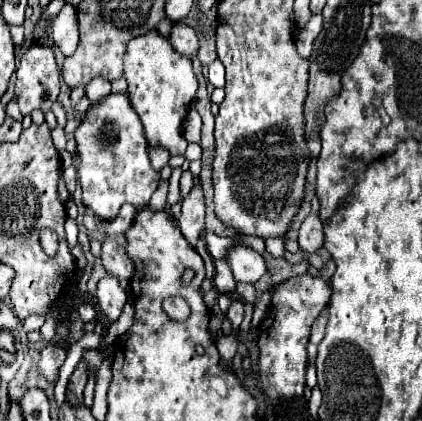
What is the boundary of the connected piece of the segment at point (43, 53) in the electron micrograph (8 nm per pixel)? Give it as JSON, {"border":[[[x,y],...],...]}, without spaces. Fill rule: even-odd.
{"border":[[[34,43],[22,57],[20,67],[16,71],[16,99],[22,115],[30,115],[34,109],[40,109],[42,113],[50,111],[50,107],[56,103],[60,93],[60,71],[54,57],[54,51],[50,45]]]}

